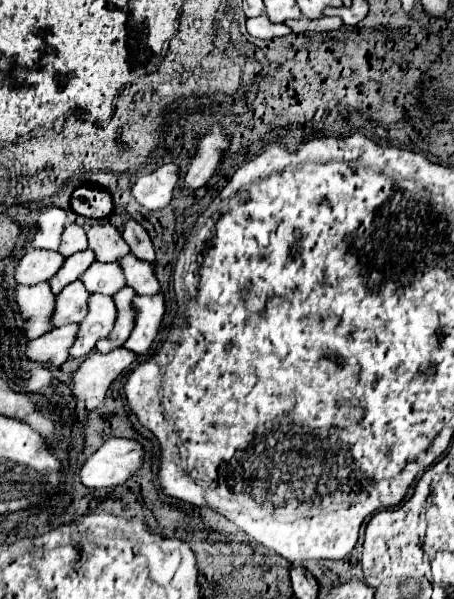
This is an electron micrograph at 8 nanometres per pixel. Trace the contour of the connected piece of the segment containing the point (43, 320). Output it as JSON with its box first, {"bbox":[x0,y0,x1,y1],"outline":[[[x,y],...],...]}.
{"bbox":[17,282,55,340],"outline":[[[41,282],[35,286],[17,286],[17,306],[21,310],[21,314],[25,316],[25,334],[29,340],[43,336],[47,330],[53,330],[55,326],[51,324],[51,312],[55,310],[55,294],[51,294],[51,284],[49,282]]]}

